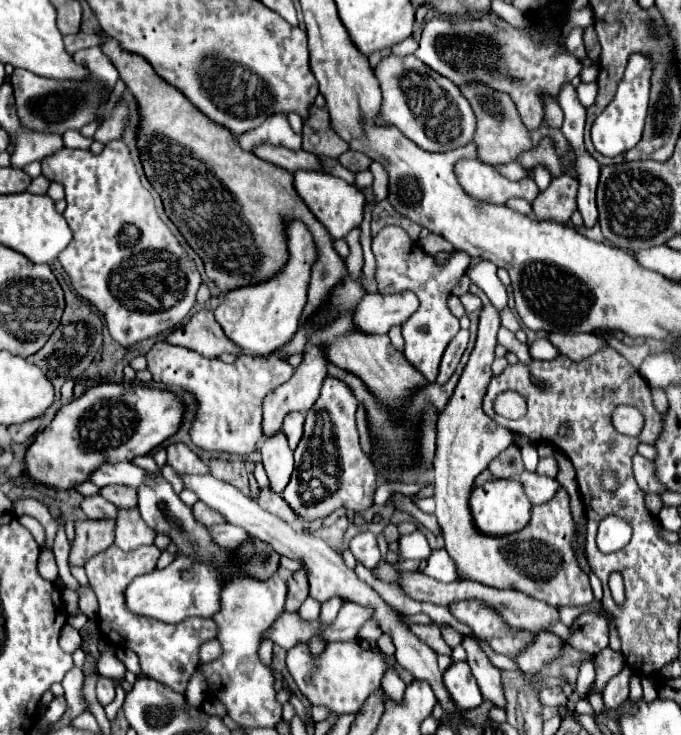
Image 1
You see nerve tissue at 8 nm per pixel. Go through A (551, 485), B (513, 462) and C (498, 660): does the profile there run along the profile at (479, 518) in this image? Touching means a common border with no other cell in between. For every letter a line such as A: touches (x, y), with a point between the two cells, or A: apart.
A: touches (524, 491)
B: touches (506, 478)
C: apart

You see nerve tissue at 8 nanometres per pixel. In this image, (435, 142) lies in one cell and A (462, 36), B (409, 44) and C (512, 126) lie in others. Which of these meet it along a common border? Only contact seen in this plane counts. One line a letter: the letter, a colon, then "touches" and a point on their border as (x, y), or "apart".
A: touches (435, 71)
B: touches (401, 57)
C: touches (473, 113)

